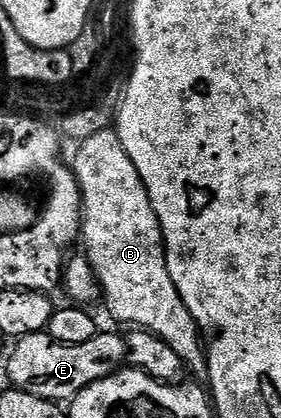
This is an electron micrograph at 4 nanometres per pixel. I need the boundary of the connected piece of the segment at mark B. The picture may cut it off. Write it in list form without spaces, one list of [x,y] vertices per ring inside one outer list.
[[[111,128],[104,132],[96,132],[96,136],[88,136],[88,140],[77,143],[72,161],[72,169],[78,186],[82,190],[82,232],[81,241],[86,241],[87,250],[84,257],[92,264],[92,272],[100,287],[101,297],[106,298],[106,306],[110,314],[126,328],[137,328],[152,332],[176,356],[180,356],[183,367],[190,370],[196,377],[205,379],[206,352],[204,339],[198,329],[192,312],[180,300],[180,292],[176,292],[176,284],[172,284],[172,276],[168,276],[166,263],[166,244],[162,229],[158,223],[156,212],[148,200],[148,192],[140,180],[140,172],[136,172],[136,164],[128,160],[128,152],[120,144],[117,129]]]

